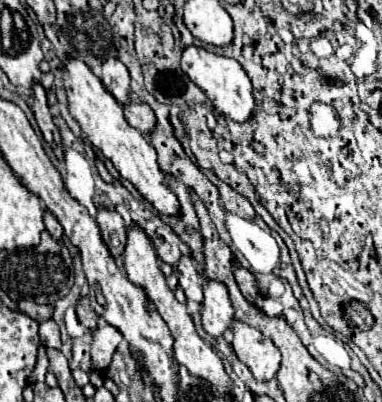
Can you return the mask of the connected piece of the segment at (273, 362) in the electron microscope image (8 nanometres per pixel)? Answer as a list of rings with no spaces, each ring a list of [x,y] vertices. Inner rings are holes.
[[[232,321],[232,331],[234,331],[234,341],[232,347],[238,355],[238,359],[252,371],[256,381],[268,381],[276,375],[280,367],[280,351],[276,345],[264,337],[258,329]]]

